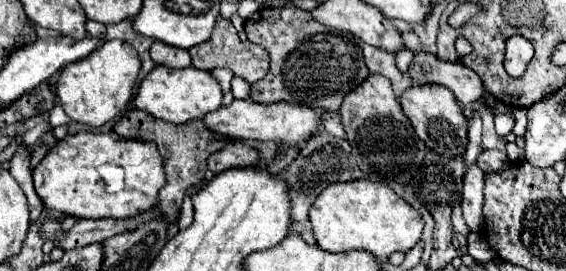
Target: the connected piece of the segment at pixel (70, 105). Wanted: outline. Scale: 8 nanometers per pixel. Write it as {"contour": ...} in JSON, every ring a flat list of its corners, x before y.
{"contour":[[118,39,104,41,88,57,72,65,66,65,60,71,60,77,56,83,58,103,62,105,62,109,72,121,78,121,90,127,102,127,106,121,116,117,126,107,132,95,132,85,138,77,138,71,140,71,138,53,128,43]]}

